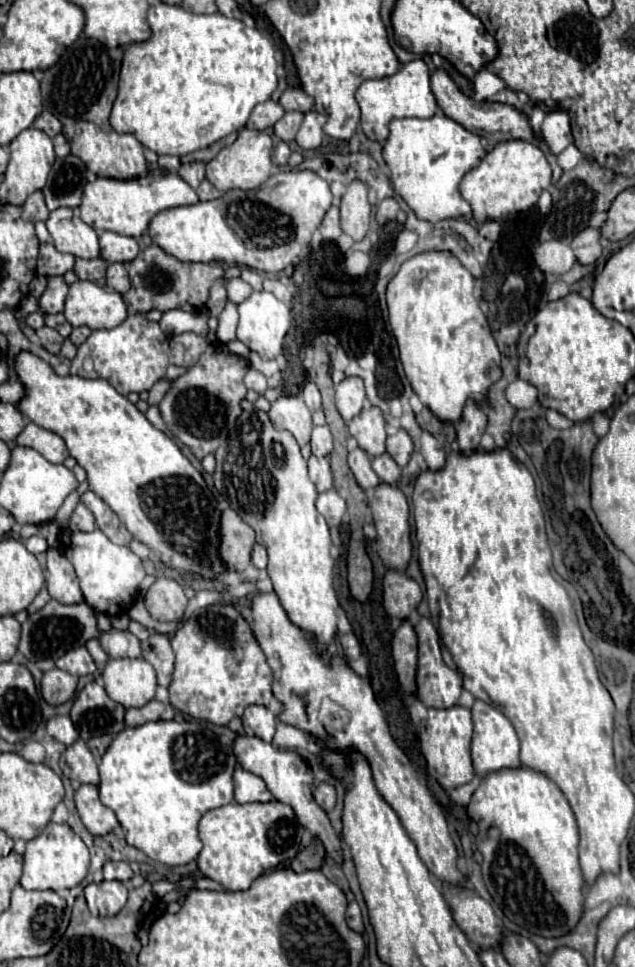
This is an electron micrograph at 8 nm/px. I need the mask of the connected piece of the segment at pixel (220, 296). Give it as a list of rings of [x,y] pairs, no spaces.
[[[216,281],[214,287],[210,289],[210,299],[206,303],[206,311],[208,315],[214,315],[218,317],[226,305],[228,297],[226,297],[226,287],[224,287],[224,281]]]

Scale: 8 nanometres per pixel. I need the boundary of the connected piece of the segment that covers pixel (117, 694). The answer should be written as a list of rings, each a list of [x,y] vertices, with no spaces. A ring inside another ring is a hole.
[[[110,659],[102,671],[104,687],[110,699],[122,703],[126,709],[144,707],[154,699],[156,675],[146,659]]]

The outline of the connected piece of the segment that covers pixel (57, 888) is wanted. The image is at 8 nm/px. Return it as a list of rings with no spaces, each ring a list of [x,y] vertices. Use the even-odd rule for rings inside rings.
[[[48,823],[46,829],[36,839],[26,843],[20,885],[24,889],[52,889],[54,893],[58,893],[66,901],[69,925],[72,907],[78,894],[82,894],[88,884],[104,880],[102,869],[90,873],[90,867],[90,853],[84,841],[68,825]],[[62,889],[66,889],[64,894],[61,893]]]

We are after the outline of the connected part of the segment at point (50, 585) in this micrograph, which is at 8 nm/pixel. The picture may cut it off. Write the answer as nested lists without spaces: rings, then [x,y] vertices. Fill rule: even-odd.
[[[48,549],[48,577],[46,577],[46,589],[52,599],[72,605],[84,601],[82,591],[78,587],[78,579],[74,573],[72,563],[58,551],[58,549]]]

